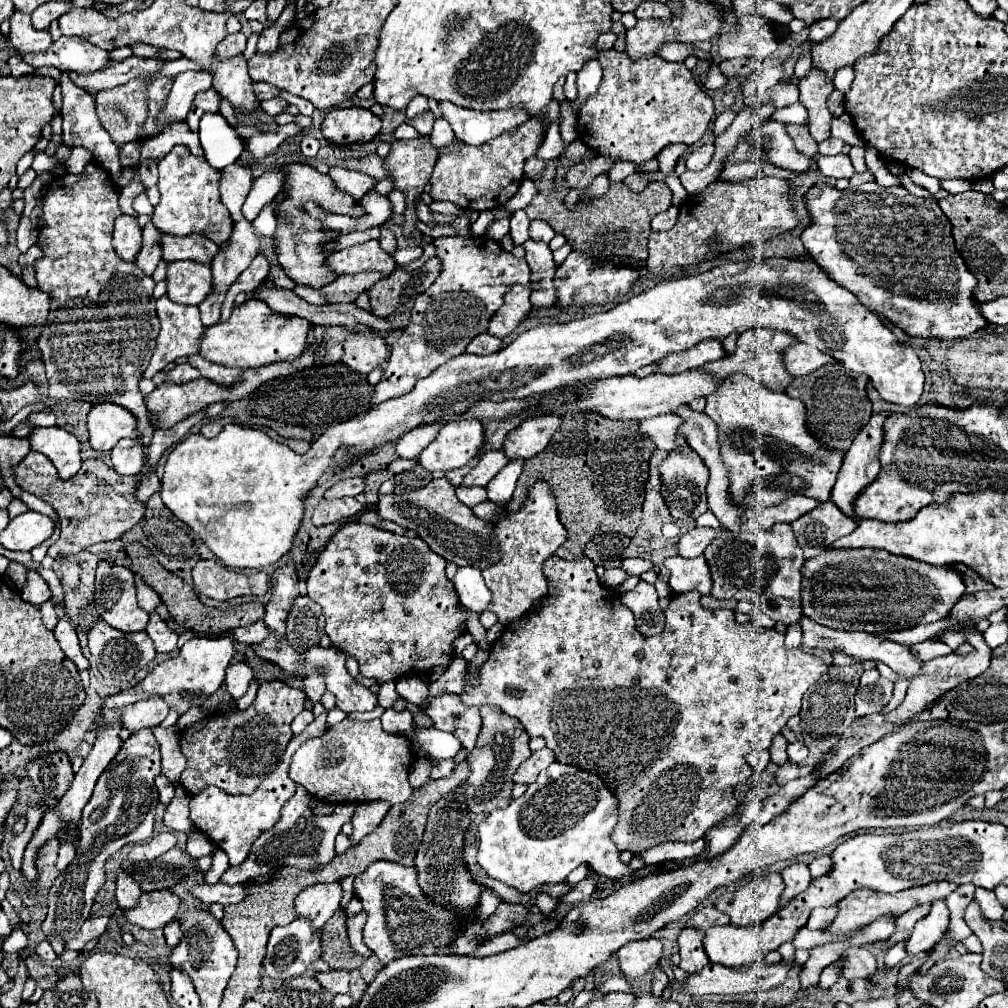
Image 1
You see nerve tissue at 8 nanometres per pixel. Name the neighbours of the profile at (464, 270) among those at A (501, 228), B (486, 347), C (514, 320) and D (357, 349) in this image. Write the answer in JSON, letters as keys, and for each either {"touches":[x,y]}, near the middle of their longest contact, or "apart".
{"A":{"touches":[492,238]},"B":{"touches":[472,339]},"C":{"touches":[504,299]},"D":{"touches":[387,357]}}

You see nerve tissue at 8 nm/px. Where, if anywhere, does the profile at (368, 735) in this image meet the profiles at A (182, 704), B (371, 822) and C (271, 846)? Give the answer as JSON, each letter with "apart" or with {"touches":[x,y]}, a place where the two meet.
{"A":"apart","B":{"touches":[374,801]},"C":{"touches":[304,788]}}

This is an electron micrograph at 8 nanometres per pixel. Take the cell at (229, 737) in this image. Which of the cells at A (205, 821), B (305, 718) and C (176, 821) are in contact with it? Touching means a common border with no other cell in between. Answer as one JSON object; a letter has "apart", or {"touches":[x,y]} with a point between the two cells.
{"A":{"touches":[258,785]},"B":{"touches":[292,721]},"C":{"touches":[186,789]}}

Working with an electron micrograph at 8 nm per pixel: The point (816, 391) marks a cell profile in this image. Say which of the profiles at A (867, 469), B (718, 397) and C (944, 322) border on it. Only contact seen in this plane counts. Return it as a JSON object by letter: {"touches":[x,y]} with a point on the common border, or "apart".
{"A":{"touches":[858,433]},"B":{"touches":[808,429]},"C":"apart"}

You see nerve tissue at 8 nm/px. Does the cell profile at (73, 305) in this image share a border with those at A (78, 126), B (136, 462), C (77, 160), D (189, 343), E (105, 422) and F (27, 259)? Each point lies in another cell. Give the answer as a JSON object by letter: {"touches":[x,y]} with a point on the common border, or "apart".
{"A":{"touches":[104,170]},"B":{"touches":[143,447]},"C":{"touches":[80,171]},"D":{"touches":[156,337]},"E":{"touches":[128,410]},"F":{"touches":[34,267]}}

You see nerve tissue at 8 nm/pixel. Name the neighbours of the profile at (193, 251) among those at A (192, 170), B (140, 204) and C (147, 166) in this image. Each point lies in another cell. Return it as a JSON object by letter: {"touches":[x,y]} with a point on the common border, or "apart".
{"A":{"touches":[193,232]},"B":"apart","C":"apart"}

